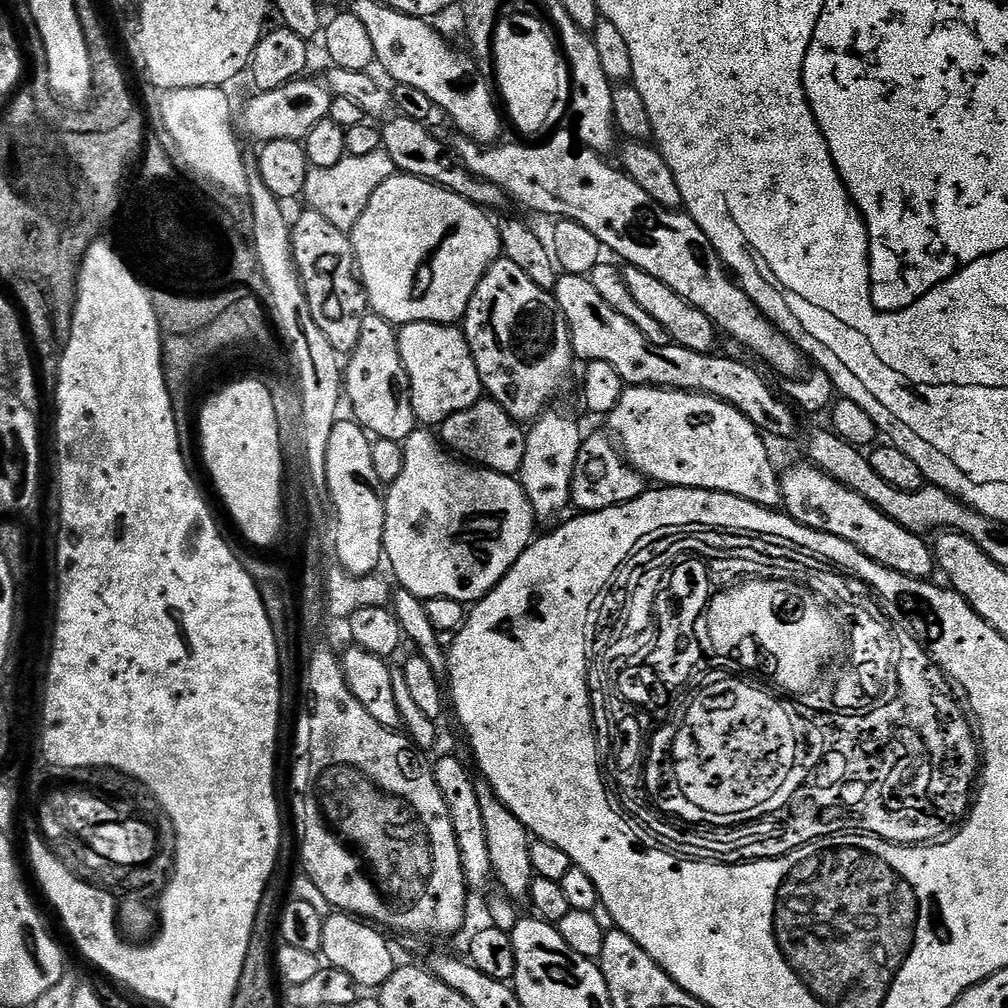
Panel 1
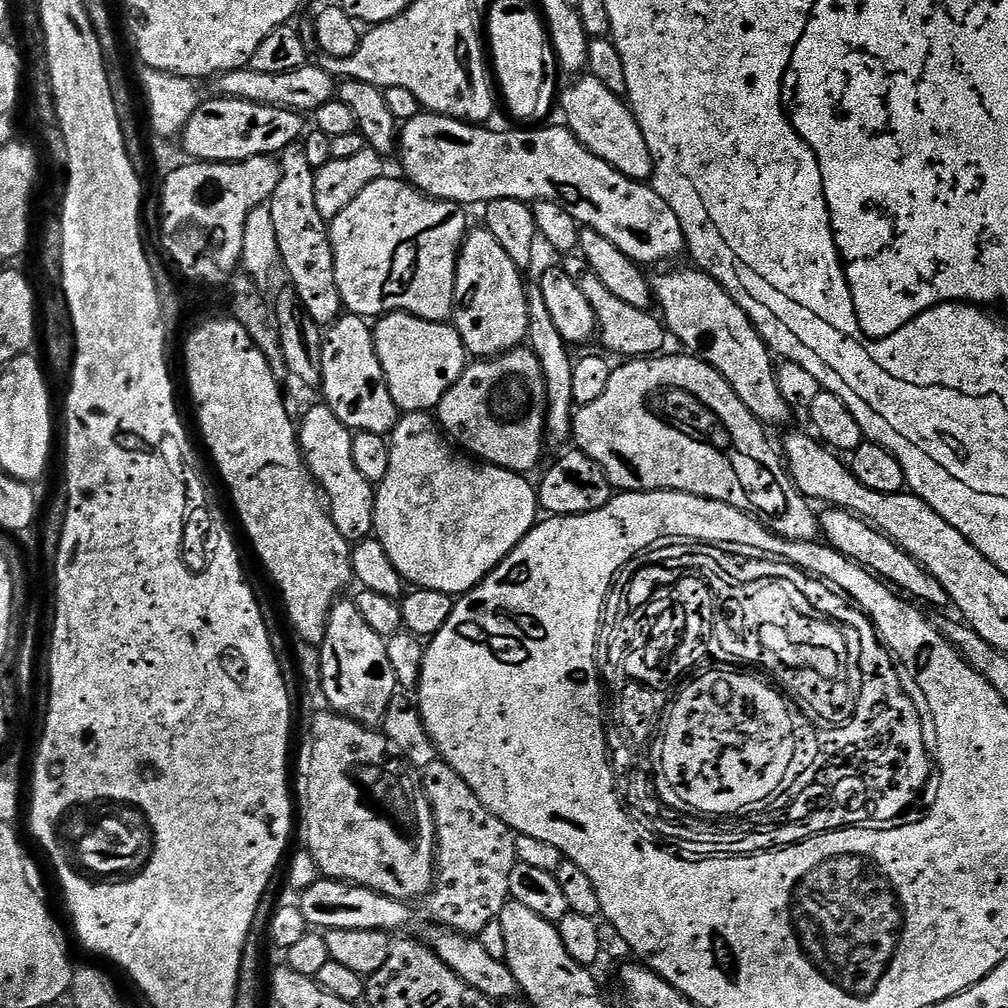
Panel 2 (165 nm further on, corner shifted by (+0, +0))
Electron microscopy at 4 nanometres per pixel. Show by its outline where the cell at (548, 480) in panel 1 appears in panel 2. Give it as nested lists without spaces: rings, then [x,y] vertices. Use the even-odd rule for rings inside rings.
[[[532,282],[528,289],[528,339],[532,353],[542,366],[542,374],[546,382],[548,395],[548,417],[544,423],[544,442],[549,449],[563,449],[564,443],[572,440],[572,417],[574,415],[574,356],[571,356],[570,346],[558,334],[558,326],[554,326],[554,318],[550,318],[550,310],[546,310],[546,298],[542,298],[539,283]]]

